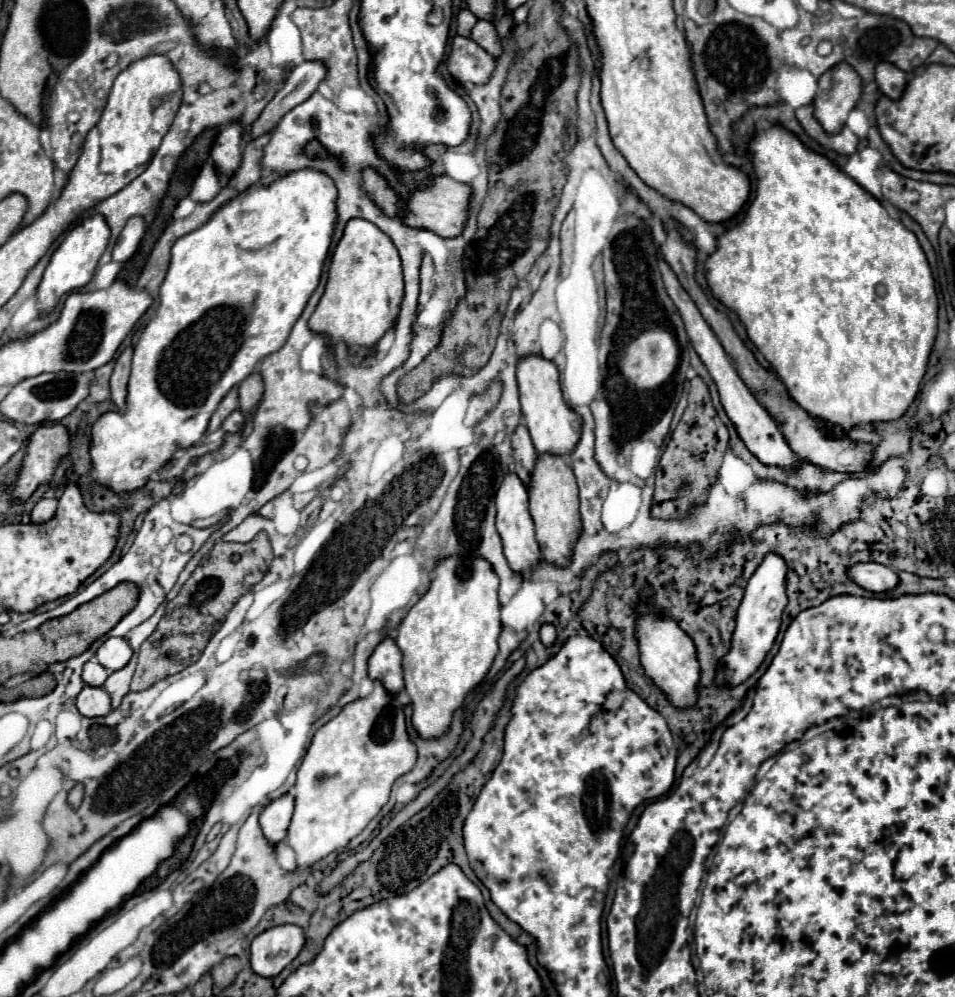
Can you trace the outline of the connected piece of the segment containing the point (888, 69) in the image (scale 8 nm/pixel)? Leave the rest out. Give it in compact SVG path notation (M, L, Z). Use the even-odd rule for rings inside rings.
M878 62L878 66L876 66L876 84L878 84L882 94L896 100L896 98L902 96L904 88L908 84L908 74L902 72L900 68L896 68L890 62Z

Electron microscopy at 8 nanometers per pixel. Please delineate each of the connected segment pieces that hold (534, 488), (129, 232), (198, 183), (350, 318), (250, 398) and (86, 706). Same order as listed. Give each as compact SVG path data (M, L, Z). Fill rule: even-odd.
M540 454L530 476L528 496L530 496L530 514L536 526L536 540L540 544L544 560L558 566L568 564L572 548L580 536L578 486L570 464L562 456Z
M130 218L122 230L122 234L118 236L118 242L114 246L112 252L112 260L116 262L126 262L138 248L142 236L144 236L144 218Z
M204 164L198 172L198 176L192 182L192 190L190 190L190 198L194 202L210 202L218 192L220 192L222 184L220 184L220 176L214 170L212 164Z
M352 218L344 228L338 246L332 252L326 290L314 314L310 316L308 326L314 332L328 334L332 346L338 340L344 340L348 346L368 346L374 350L382 334L390 326L394 326L402 294L404 280L396 246L372 222Z
M252 372L244 382L240 382L240 410L250 412L254 404L260 402L264 392L260 372Z
M84 686L76 698L76 706L84 716L106 716L112 710L110 696L100 686Z

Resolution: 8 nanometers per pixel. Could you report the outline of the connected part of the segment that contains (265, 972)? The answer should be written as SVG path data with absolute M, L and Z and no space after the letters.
M294 924L274 926L250 944L250 964L258 976L278 976L302 950L304 930Z

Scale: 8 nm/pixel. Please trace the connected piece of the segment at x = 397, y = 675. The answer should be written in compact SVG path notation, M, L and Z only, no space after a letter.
M390 636L384 638L368 658L368 676L372 680L380 680L390 694L398 694L404 690L402 652Z

